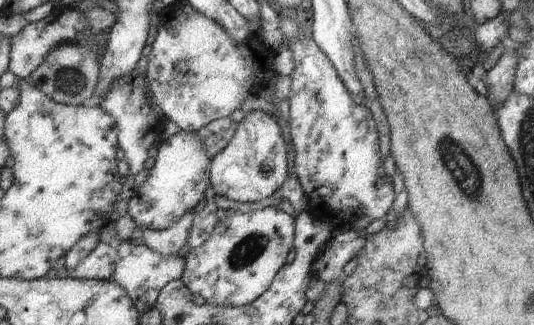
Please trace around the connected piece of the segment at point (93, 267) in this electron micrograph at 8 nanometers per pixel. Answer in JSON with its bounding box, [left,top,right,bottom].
[69,242,120,280]

